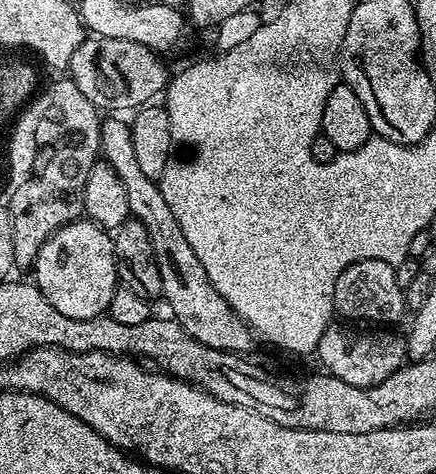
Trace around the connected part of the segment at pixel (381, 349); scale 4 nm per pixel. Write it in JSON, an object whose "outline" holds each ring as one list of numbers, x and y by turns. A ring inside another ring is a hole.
{"outline":[[329,325,326,333,322,333,322,341,318,341,314,355,320,358,325,372,338,381,346,381,346,385,373,387,390,373,403,367,409,358,408,341,403,334,395,335,392,329,370,329,374,331,347,331,344,327]]}

